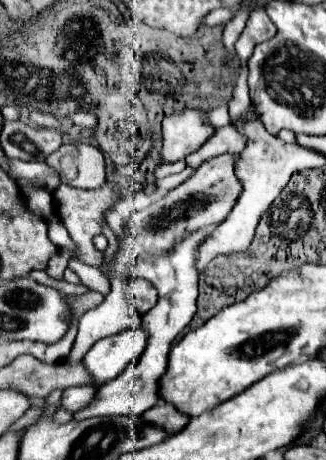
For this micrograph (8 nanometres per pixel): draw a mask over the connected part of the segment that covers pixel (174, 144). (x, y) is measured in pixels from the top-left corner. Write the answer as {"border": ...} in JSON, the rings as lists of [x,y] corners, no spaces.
{"border":[[[183,108],[162,121],[161,155],[165,164],[174,163],[199,150],[211,136],[215,128],[207,122],[201,108]]]}

